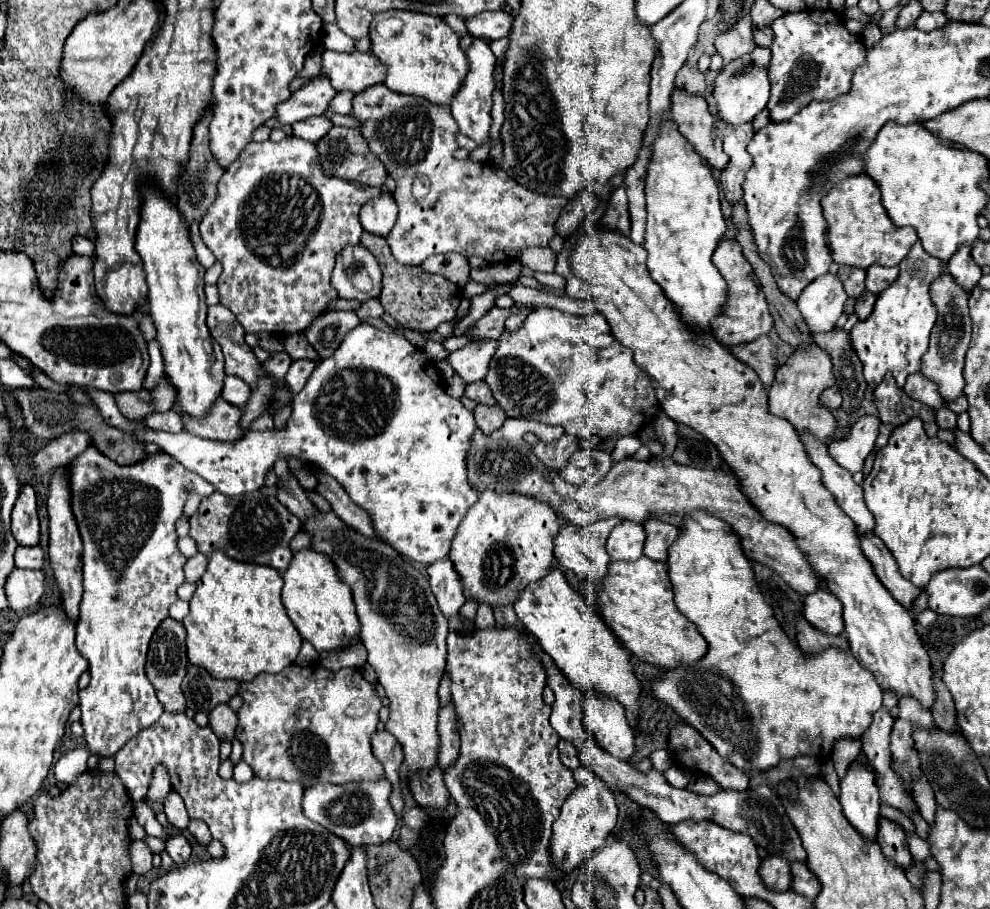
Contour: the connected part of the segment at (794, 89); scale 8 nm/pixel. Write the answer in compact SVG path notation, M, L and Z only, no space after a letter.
M796 11L784 13L772 23L774 43L770 63L770 101L768 111L772 121L788 121L812 99L826 101L850 89L854 69L864 63L864 43L860 37L848 33L844 21L836 11Z

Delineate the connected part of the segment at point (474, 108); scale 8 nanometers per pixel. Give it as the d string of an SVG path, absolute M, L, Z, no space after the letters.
M472 37L472 45L466 49L466 57L468 57L468 75L462 81L458 93L452 97L452 115L458 121L458 127L464 135L472 137L478 145L484 143L488 139L488 131L490 131L490 111L492 111L492 91L494 91L494 65L496 65L496 57L490 49L490 45L486 43L486 39L482 37Z

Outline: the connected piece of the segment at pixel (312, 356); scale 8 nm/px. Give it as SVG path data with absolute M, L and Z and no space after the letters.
M290 335L284 341L284 349L294 357L294 359L310 359L314 363L320 361L320 355L314 351L314 347L306 341L306 337L300 335Z

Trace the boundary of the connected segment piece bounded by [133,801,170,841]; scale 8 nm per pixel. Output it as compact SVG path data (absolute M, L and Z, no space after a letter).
M133 801L133 806L134 815L136 815L138 823L144 827L144 831L146 831L148 835L158 837L158 839L162 839L162 841L170 839L170 835L166 833L166 829L158 823L156 813L154 813L154 811L144 803L144 801Z

